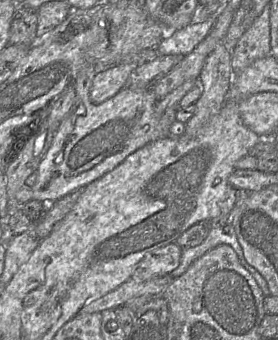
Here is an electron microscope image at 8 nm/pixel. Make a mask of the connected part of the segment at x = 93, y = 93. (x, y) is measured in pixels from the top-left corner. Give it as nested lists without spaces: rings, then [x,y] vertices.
[[[120,62],[96,73],[90,89],[90,100],[101,104],[126,86],[131,72],[138,67],[134,62]]]

